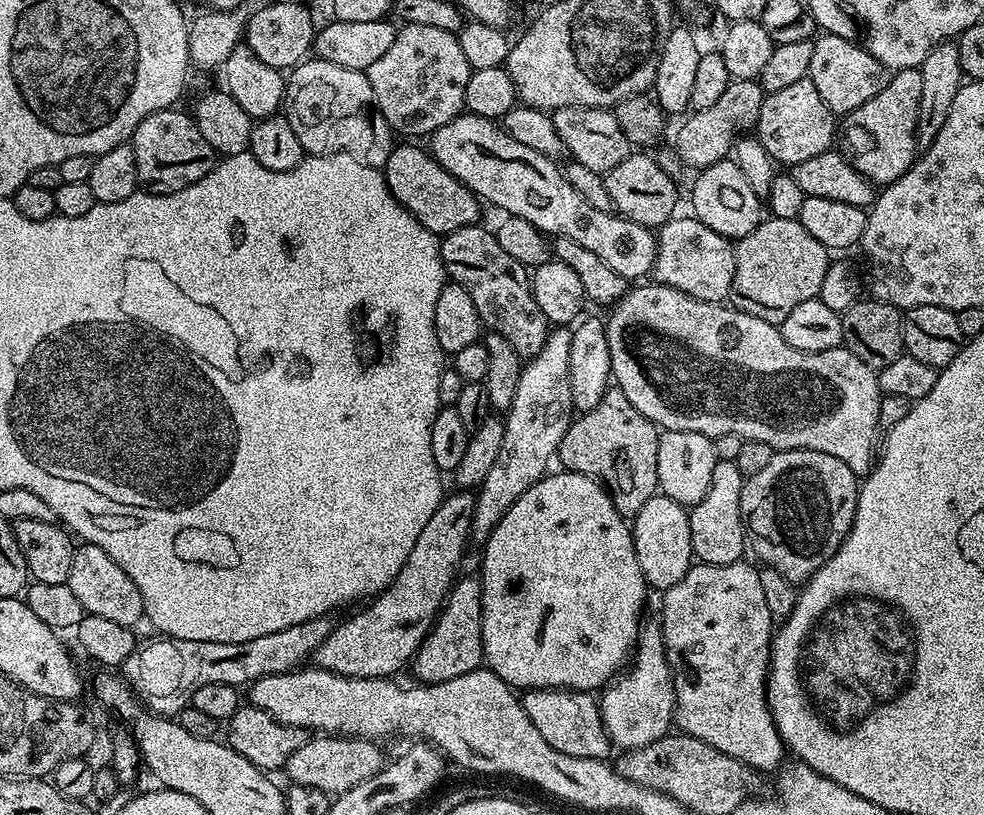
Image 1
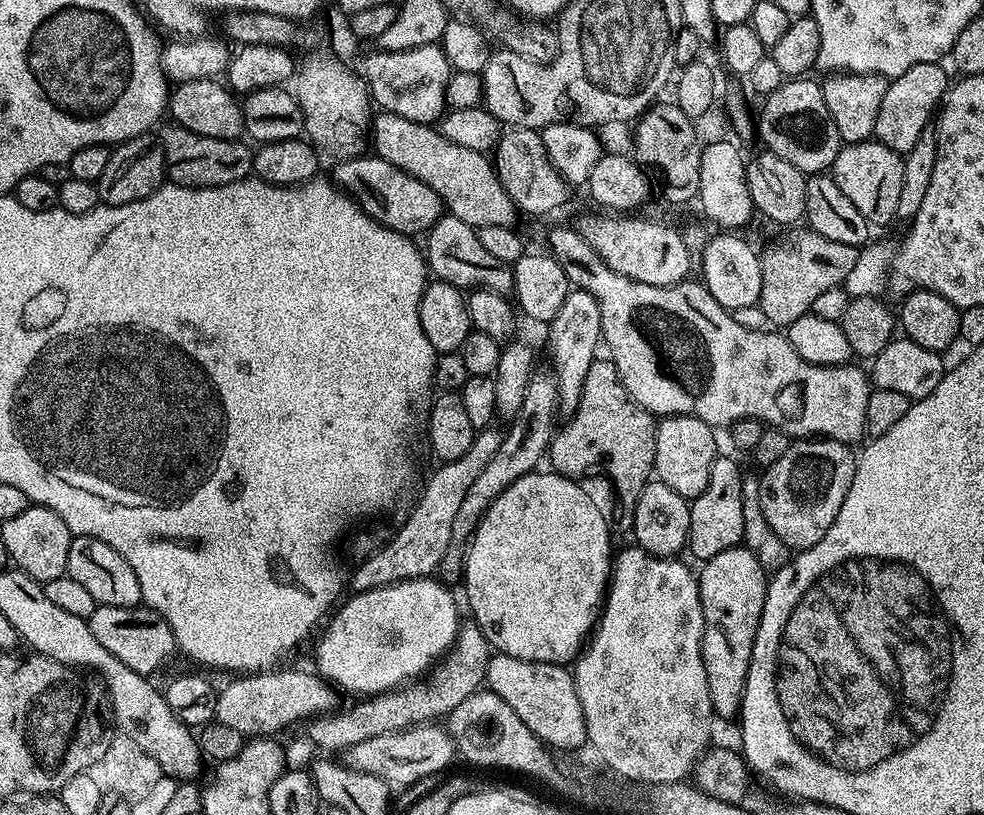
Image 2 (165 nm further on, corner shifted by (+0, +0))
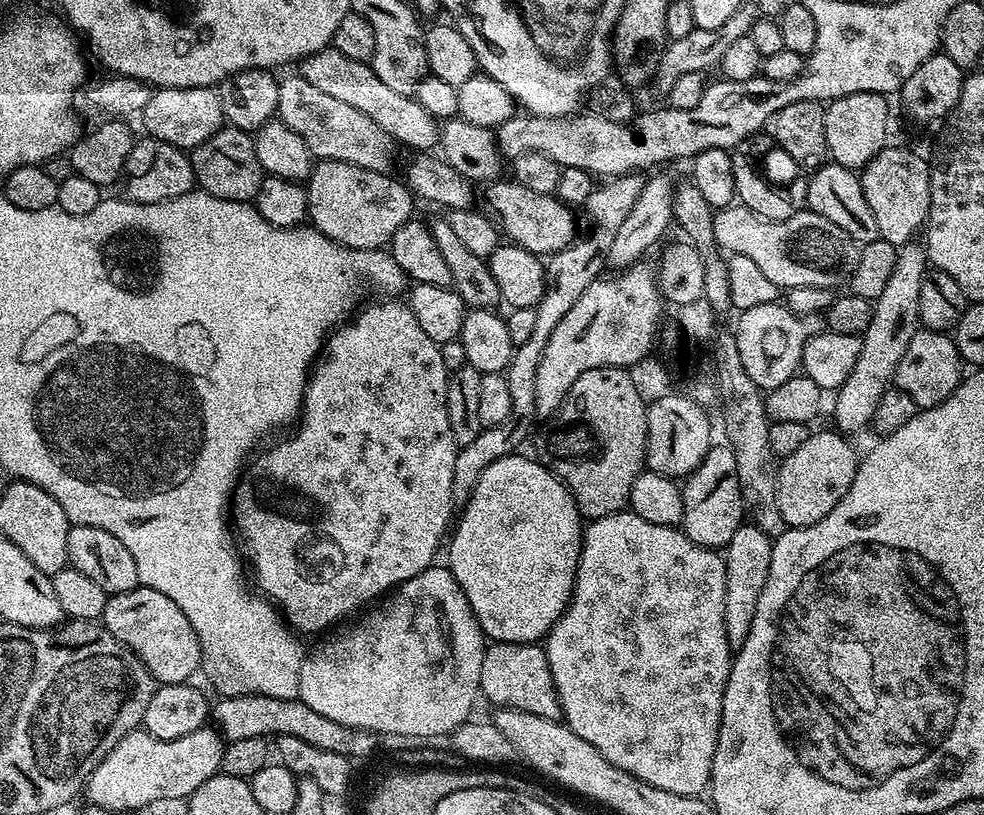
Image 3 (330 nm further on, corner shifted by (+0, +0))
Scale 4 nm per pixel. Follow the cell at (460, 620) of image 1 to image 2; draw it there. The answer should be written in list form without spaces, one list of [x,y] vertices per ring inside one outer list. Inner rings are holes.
[[[475,622],[461,623],[460,633],[452,643],[452,651],[447,652],[431,669],[427,677],[428,684],[412,682],[391,692],[361,699],[353,703],[356,704],[353,708],[341,707],[334,712],[326,712],[323,716],[314,716],[306,724],[308,740],[320,748],[325,748],[328,751],[325,753],[343,754],[350,746],[358,746],[358,742],[366,742],[368,738],[378,738],[378,734],[400,732],[403,728],[446,718],[454,709],[462,706],[466,698],[481,691],[485,683],[484,675],[488,669],[489,655],[489,642],[479,626]]]

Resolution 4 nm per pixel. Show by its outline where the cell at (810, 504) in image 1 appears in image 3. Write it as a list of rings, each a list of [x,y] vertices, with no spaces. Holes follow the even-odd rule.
[[[813,431],[799,450],[779,461],[776,470],[777,502],[787,527],[805,528],[822,522],[854,482],[858,452],[856,456],[855,450],[844,441],[847,439],[839,431],[831,431]]]

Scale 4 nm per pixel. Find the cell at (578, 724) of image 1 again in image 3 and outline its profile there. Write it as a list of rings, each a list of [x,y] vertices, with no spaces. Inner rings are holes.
[[[489,643],[484,649],[480,690],[496,708],[517,708],[526,714],[538,714],[538,718],[560,720],[560,699],[550,674],[548,653],[539,643],[498,644]]]

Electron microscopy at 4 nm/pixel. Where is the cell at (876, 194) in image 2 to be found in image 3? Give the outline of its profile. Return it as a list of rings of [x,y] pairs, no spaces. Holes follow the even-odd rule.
[[[886,146],[859,173],[862,194],[866,194],[866,202],[874,214],[874,222],[878,222],[880,239],[894,245],[911,244],[917,239],[916,231],[923,229],[928,222],[930,210],[930,190],[932,189],[932,170],[929,161],[924,161],[916,152],[908,148],[892,148]]]

